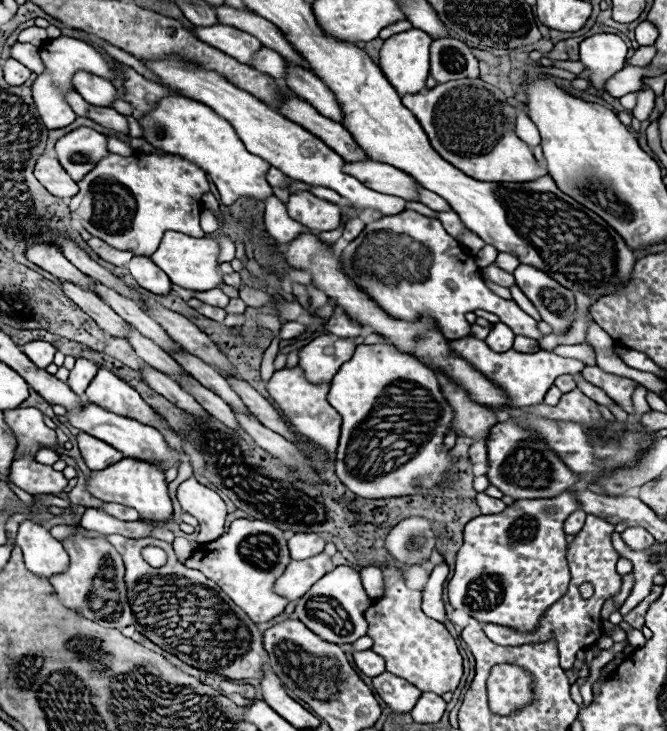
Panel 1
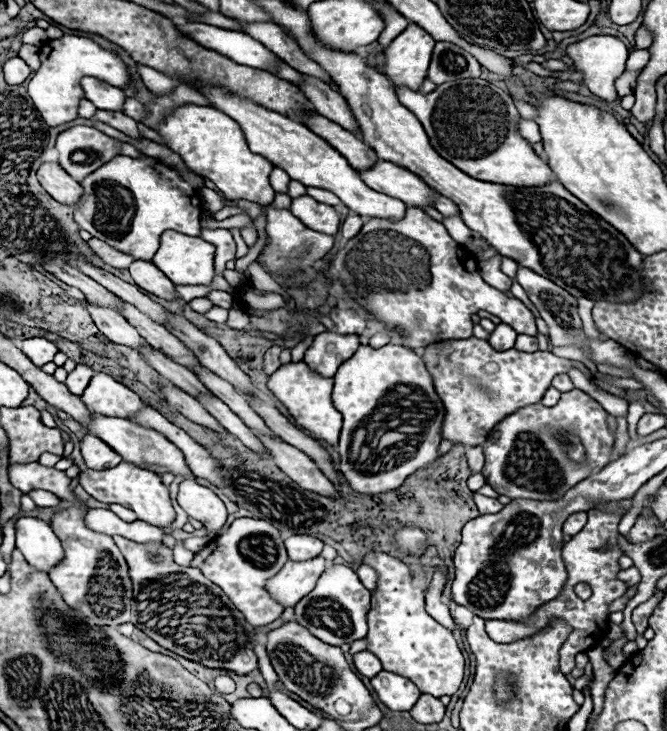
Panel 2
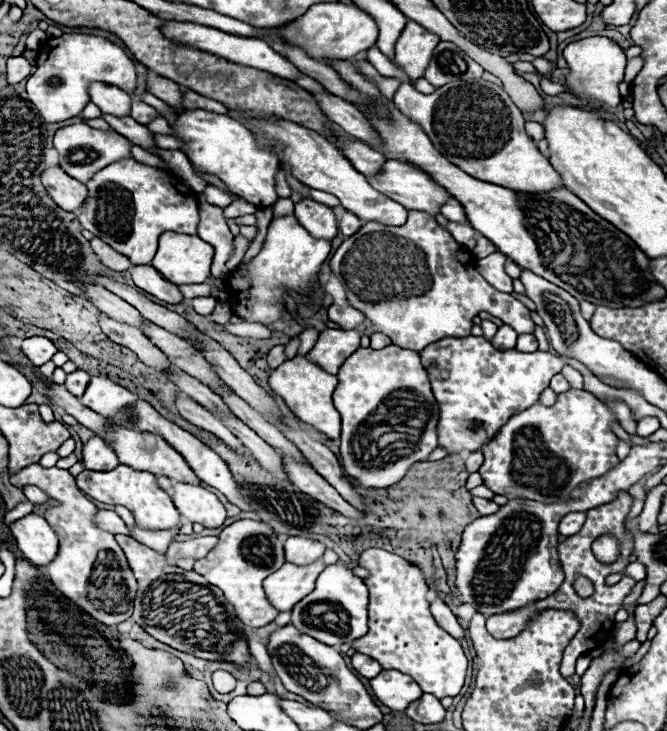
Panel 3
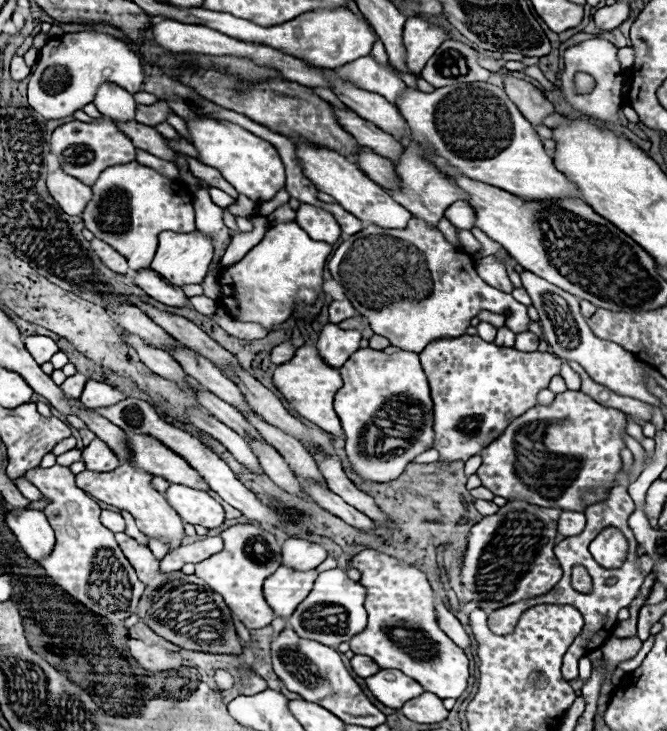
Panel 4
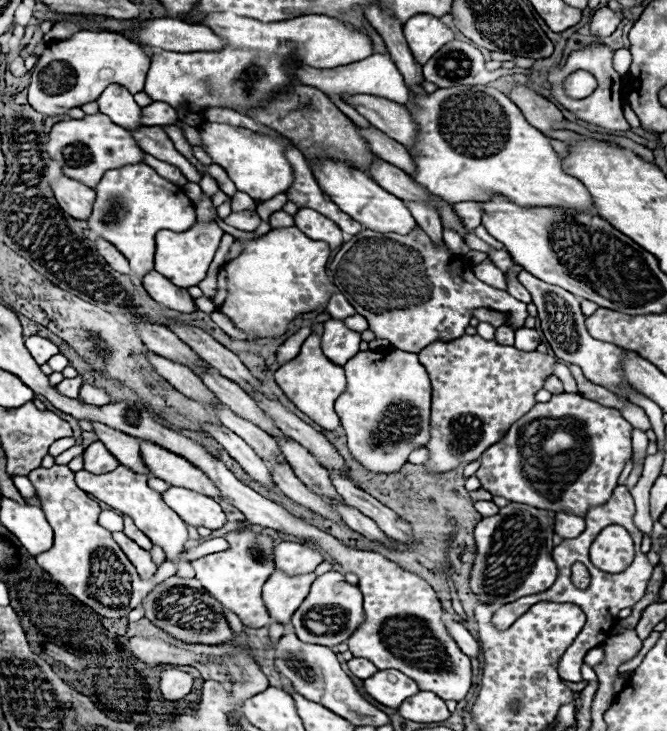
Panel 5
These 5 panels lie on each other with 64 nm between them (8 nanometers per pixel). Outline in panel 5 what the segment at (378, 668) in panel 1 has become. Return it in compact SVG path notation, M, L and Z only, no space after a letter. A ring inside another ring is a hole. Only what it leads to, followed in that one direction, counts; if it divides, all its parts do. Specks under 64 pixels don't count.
M352 658L352 660L348 660L348 668L352 670L352 674L354 676L358 676L358 678L368 678L368 676L372 676L378 668L370 662L370 660L366 660L366 658Z

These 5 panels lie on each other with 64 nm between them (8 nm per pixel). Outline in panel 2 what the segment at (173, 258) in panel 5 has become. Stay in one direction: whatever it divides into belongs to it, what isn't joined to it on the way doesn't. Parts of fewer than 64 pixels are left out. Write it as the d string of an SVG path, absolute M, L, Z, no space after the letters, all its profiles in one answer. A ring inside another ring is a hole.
M166 230L160 240L160 248L152 258L152 264L156 264L176 286L210 286L216 276L214 252L216 252L216 246L212 246L210 242L204 242L202 238Z

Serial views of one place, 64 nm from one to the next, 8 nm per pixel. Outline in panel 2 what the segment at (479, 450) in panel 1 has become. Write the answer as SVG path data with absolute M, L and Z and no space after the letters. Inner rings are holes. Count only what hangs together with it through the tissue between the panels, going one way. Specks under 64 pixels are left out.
M472 446L466 450L468 456L468 466L472 472L478 472L484 466L484 454L482 454L482 446Z

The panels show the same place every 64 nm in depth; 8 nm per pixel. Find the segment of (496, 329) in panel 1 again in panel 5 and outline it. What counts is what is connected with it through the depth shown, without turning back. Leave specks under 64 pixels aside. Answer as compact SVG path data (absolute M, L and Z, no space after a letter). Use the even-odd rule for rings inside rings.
M498 326L496 328L496 342L506 344L506 346L514 344L514 330L508 328L508 326Z

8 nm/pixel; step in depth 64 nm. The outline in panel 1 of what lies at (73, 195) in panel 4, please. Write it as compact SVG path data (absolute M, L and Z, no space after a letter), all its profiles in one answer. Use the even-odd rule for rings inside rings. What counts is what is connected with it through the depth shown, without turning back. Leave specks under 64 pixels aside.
M44 154L36 162L34 176L56 198L72 198L72 194L76 194L76 190L78 190L76 182L66 174L66 170L60 166L60 162L56 158L48 158Z

